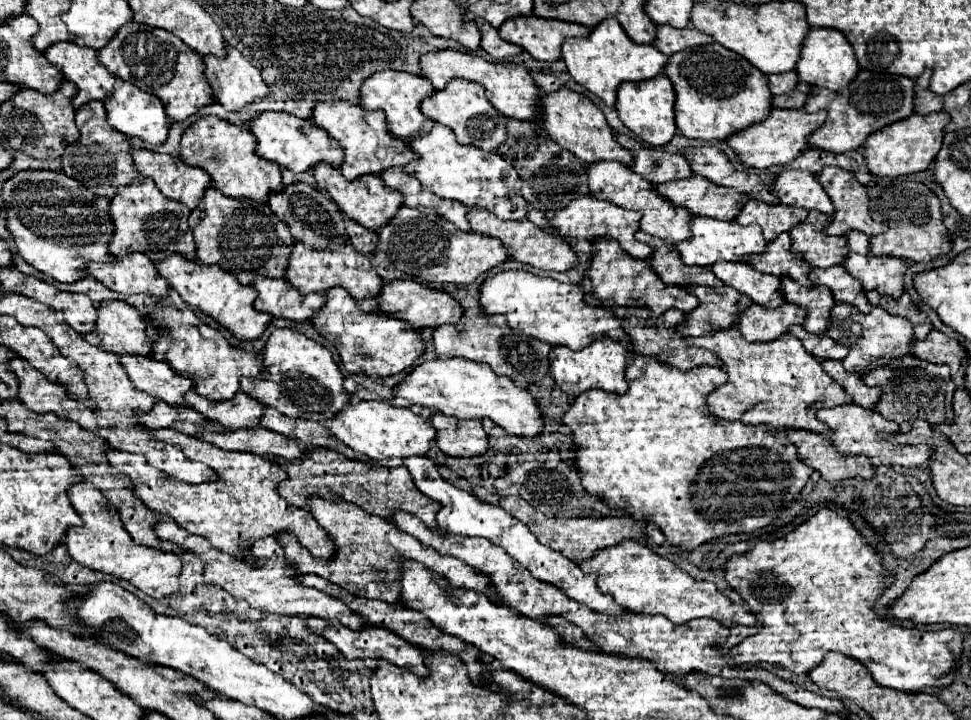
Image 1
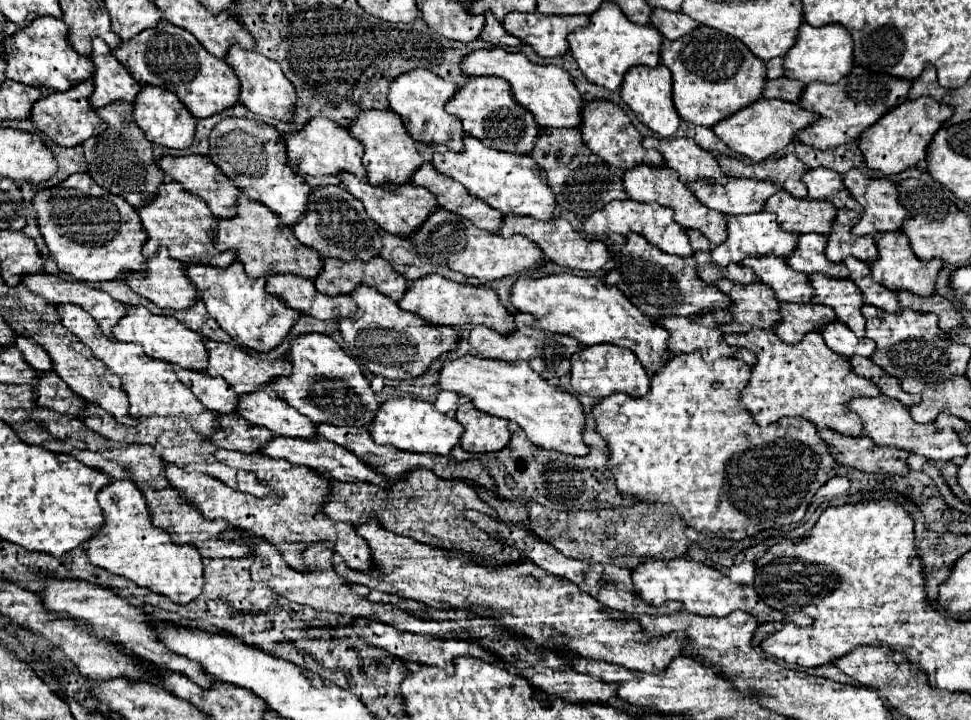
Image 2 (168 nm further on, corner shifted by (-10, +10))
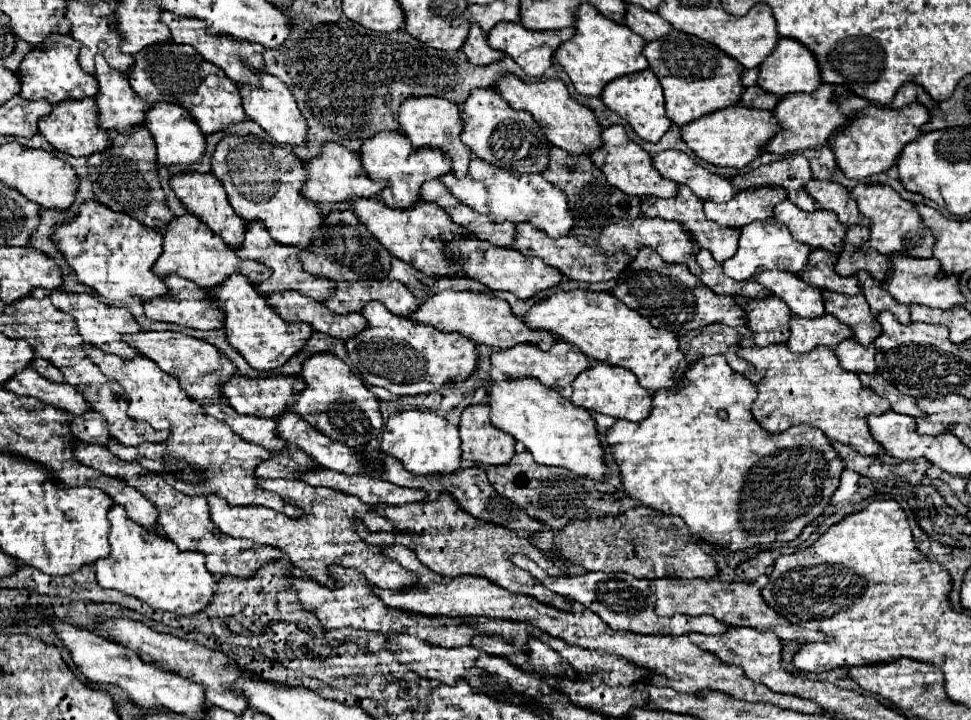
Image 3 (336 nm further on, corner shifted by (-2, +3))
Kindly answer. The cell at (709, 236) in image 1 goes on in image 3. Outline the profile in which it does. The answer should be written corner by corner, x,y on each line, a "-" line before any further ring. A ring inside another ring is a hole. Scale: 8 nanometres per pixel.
768,217
766,221
756,221
740,227
740,243
738,251
734,257
726,259
722,263
724,275
732,277
734,281
746,281
752,275
766,271
766,269
780,269
780,271
790,271
790,273
800,273
804,265
808,263
808,253
810,247
804,243
798,243
790,237
790,231
778,223
774,217

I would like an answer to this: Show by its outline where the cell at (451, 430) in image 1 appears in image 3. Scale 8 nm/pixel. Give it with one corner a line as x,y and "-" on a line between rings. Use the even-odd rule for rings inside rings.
470,405
460,417
460,439
462,439
462,459
470,463
502,465
514,455
512,435
492,427
488,417
488,407

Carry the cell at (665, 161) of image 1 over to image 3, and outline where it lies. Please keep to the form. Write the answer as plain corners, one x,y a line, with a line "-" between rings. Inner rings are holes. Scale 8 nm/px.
666,149
666,151
658,153
652,159
652,163
662,177
688,185
692,189
692,193
702,201
710,199
716,203
724,203
724,201
730,201
738,191
736,187
732,187
732,183
728,179
724,179
716,173
710,173
706,167
698,165
684,151

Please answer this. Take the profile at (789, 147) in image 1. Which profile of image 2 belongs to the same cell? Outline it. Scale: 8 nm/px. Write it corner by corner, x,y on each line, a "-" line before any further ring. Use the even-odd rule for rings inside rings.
760,98
760,100
756,100
756,104
742,108
736,114
716,122
710,130
736,154
742,154
754,162
760,162
760,160
766,160
768,156
776,154
784,146
788,146
794,140
794,134
798,130
814,124
816,120
818,120
818,116
814,112
808,112
808,110
800,108
798,104

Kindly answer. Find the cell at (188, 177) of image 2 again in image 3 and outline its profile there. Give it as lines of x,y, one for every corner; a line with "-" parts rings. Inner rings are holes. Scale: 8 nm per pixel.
186,171
186,173
178,173
172,175
170,179
170,187
176,193
176,197
184,203
184,207
194,213
202,223
206,223
216,235
220,235
224,239
226,245
230,247
240,247
244,241
244,219
240,219
224,193
224,187
218,183
218,179
212,173
198,173
198,171

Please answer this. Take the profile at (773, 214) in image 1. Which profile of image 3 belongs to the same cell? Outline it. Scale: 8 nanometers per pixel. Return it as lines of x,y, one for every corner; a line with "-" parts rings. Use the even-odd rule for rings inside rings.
786,199
774,207
774,219
784,223
790,229
792,237
800,243
820,247
830,253
842,251
846,227
832,211
802,211

